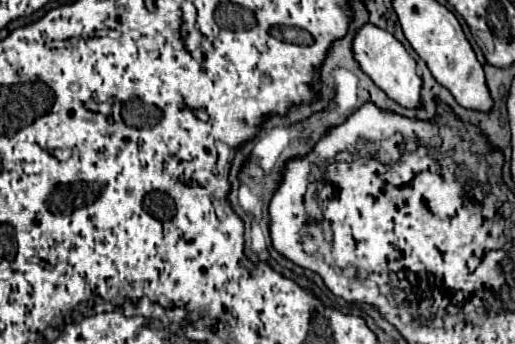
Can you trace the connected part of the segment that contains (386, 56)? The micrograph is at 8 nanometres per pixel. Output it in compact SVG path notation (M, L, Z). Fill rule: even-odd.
M367 23L367 27L359 27L353 37L353 57L359 63L361 71L367 73L373 79L373 83L379 85L399 105L419 105L421 77L417 75L417 63L389 31L379 31L379 27L371 27L371 23Z

